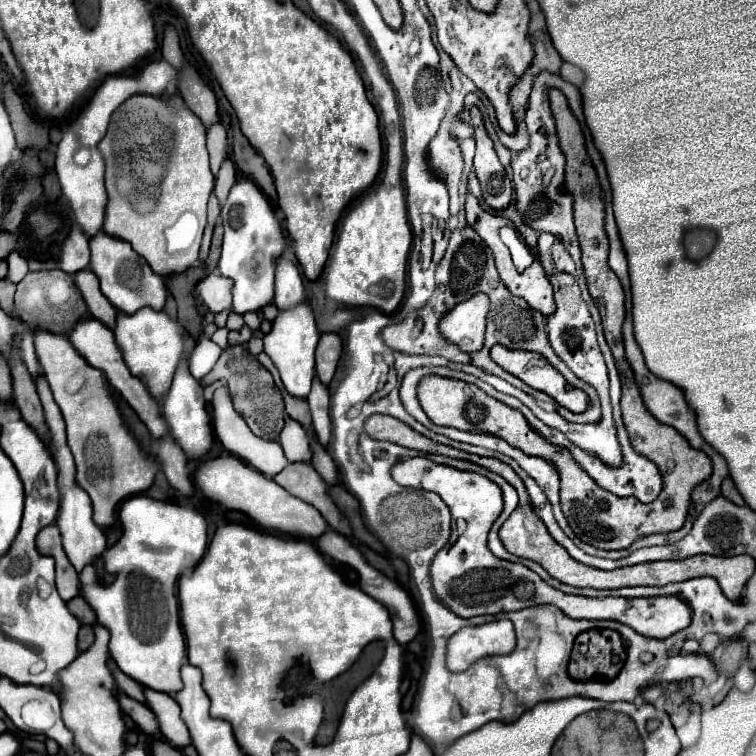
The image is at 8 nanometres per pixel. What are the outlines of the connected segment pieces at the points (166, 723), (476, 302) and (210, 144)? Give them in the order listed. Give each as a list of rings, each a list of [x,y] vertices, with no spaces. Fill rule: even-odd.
[[[143,686],[143,694],[145,694],[145,702],[149,706],[149,710],[153,710],[159,726],[161,726],[161,734],[175,746],[187,746],[191,744],[189,738],[189,730],[181,718],[181,708],[179,704],[165,692],[159,690],[149,690]]]
[[[473,294],[447,310],[441,316],[437,330],[447,342],[459,346],[463,352],[477,352],[483,346],[487,310],[489,298],[485,294]]]
[[[215,122],[207,128],[207,150],[211,156],[211,170],[213,174],[217,174],[223,158],[227,156],[227,132],[223,124]]]

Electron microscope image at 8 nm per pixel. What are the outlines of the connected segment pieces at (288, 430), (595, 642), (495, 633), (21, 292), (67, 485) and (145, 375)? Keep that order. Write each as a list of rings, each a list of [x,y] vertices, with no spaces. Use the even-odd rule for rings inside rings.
[[[291,416],[285,418],[285,426],[281,428],[279,434],[279,442],[283,446],[283,452],[287,456],[289,462],[297,462],[297,460],[311,460],[311,448],[309,448],[309,440],[307,440],[307,432],[305,428],[293,420]]]
[[[587,630],[575,638],[571,662],[569,662],[569,676],[573,680],[591,680],[593,676],[597,680],[611,680],[625,664],[625,658],[627,654],[625,654],[623,638],[615,630]]]
[[[495,620],[481,626],[465,626],[447,642],[447,668],[465,672],[473,662],[487,656],[511,654],[515,650],[515,632],[509,620]]]
[[[63,270],[27,272],[27,276],[17,284],[15,310],[29,328],[45,328],[57,334],[69,334],[73,324],[87,314],[85,300],[73,282],[73,276]]]
[[[41,374],[41,378],[35,378],[35,386],[37,386],[37,394],[39,394],[41,404],[43,404],[45,422],[49,426],[49,432],[53,434],[53,450],[57,450],[57,454],[53,454],[53,460],[55,460],[55,466],[57,466],[57,488],[59,488],[59,494],[61,494],[61,504],[59,504],[59,514],[57,514],[55,524],[61,530],[65,554],[69,556],[69,560],[75,566],[75,570],[81,572],[83,566],[87,566],[91,562],[97,562],[97,558],[101,556],[101,552],[107,548],[107,540],[105,540],[103,530],[93,522],[89,496],[77,486],[77,480],[75,480],[75,462],[73,462],[71,450],[69,450],[67,440],[65,440],[65,422],[63,422],[63,416],[61,416],[59,408],[55,406],[53,394],[51,394],[49,384],[47,384],[47,380],[45,380],[43,374]]]
[[[141,308],[131,316],[117,312],[113,334],[115,334],[115,342],[121,348],[129,370],[135,376],[147,380],[147,388],[153,396],[167,394],[175,368],[185,356],[185,342],[181,336],[181,326],[175,320],[171,320],[165,312]]]

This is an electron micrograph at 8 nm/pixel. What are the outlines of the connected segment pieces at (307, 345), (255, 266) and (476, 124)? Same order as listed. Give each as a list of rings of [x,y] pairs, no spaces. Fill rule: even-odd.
[[[301,302],[289,310],[281,310],[277,318],[273,320],[271,332],[263,336],[263,352],[273,360],[275,368],[279,370],[279,376],[283,380],[283,386],[287,392],[299,398],[307,398],[311,390],[311,380],[315,376],[315,346],[319,340],[319,330],[311,312],[309,302]]]
[[[237,178],[233,184],[223,210],[221,210],[223,226],[225,226],[225,236],[223,236],[223,250],[221,250],[221,260],[219,260],[219,270],[221,276],[233,278],[233,310],[237,314],[245,314],[249,310],[259,312],[265,304],[273,302],[273,262],[279,258],[285,250],[283,246],[283,234],[281,228],[273,216],[273,210],[267,202],[267,198],[249,182],[249,178]],[[231,214],[237,214],[237,228],[231,224]]]
[[[477,106],[471,108],[471,126],[475,128],[473,138],[477,142],[473,168],[475,168],[475,174],[477,174],[481,190],[483,190],[483,200],[491,208],[503,210],[511,202],[513,188],[511,188],[511,180],[507,178],[505,168],[501,166],[501,162],[493,150],[493,142],[483,128],[483,118],[481,118],[481,112]]]

